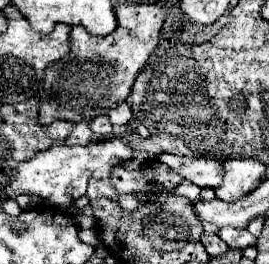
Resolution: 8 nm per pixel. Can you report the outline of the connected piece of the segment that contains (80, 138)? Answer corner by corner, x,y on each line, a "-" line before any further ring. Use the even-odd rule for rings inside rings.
80,121
80,123
74,125
70,137
66,139
66,145
70,145
70,147
74,147
74,145
88,145
90,135
92,135
92,131
90,131
88,123
86,121

